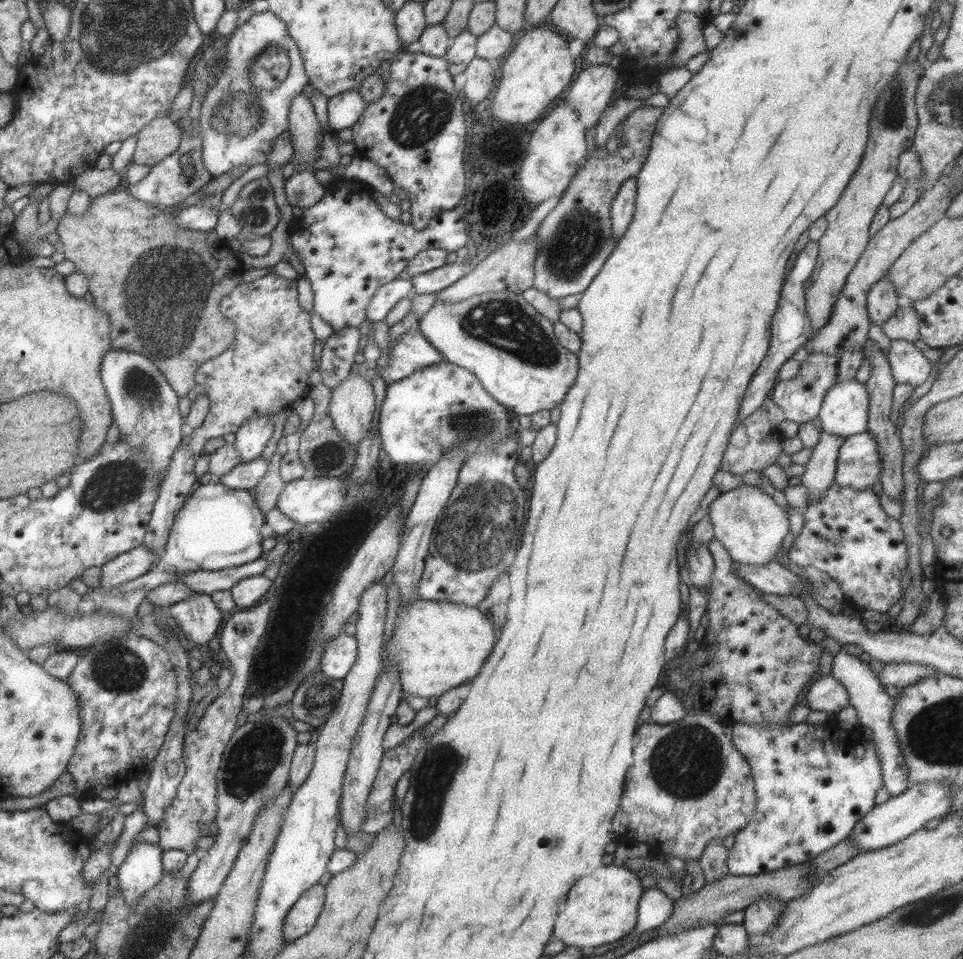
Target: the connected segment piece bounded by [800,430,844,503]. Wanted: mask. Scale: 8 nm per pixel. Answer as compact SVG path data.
M820 431L819 440L813 445L810 459L800 476L801 484L807 487L809 503L818 501L825 489L834 482L838 450L843 439L842 436Z

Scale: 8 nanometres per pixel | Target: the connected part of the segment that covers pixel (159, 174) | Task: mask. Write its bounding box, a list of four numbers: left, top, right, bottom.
[123,129,212,211]

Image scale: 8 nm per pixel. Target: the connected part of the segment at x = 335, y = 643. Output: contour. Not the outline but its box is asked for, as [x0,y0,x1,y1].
[319,633,357,680]

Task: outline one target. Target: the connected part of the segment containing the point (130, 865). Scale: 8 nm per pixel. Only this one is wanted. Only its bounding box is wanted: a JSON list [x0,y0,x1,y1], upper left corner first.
[116,844,164,904]

